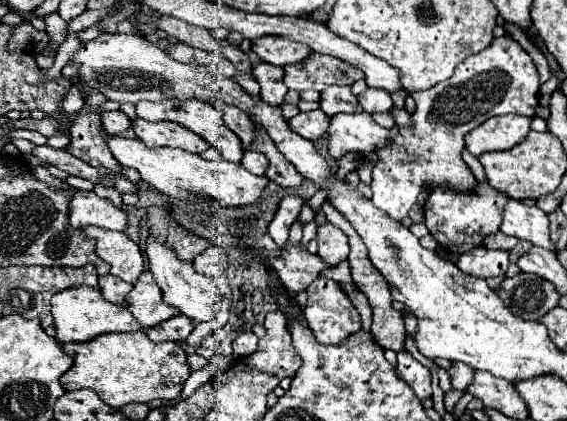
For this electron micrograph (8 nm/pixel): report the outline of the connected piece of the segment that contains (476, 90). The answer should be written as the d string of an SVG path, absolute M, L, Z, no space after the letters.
M509 36L493 38L493 42L481 50L479 54L469 56L461 66L457 66L455 74L439 82L437 86L411 94L417 110L411 116L413 126L393 126L393 128L381 128L371 114L359 112L359 114L337 114L331 118L329 126L329 154L333 158L341 158L345 152L359 152L365 160L375 162L373 166L373 204L381 210L385 210L393 220L403 220L411 206L415 204L417 196L423 192L423 186L429 184L431 190L435 186L445 186L455 192L467 190L473 186L475 178L469 170L469 166L461 158L461 150L465 146L463 138L469 130L483 124L487 118L501 116L501 114L523 114L523 116L535 116L535 110L539 106L539 72L531 60L531 56Z

